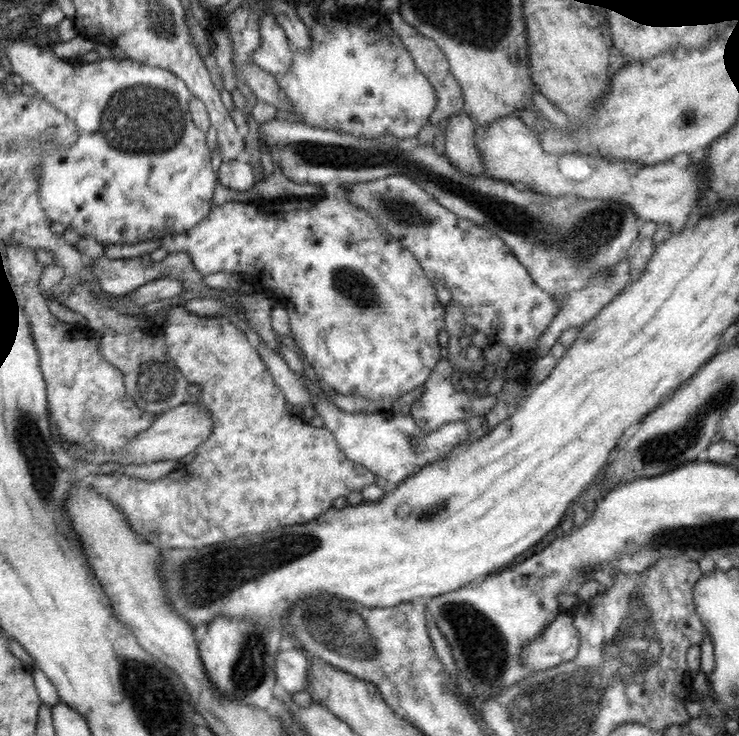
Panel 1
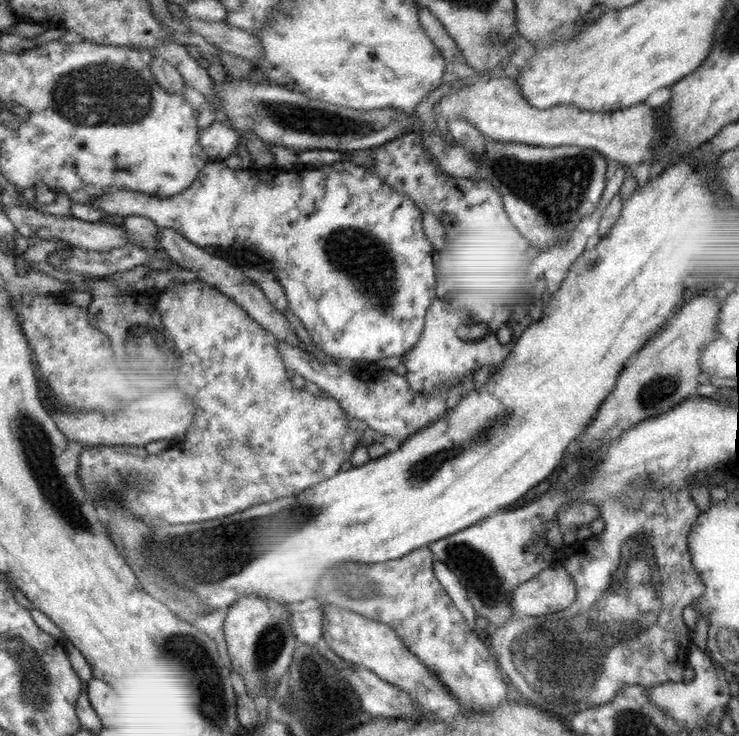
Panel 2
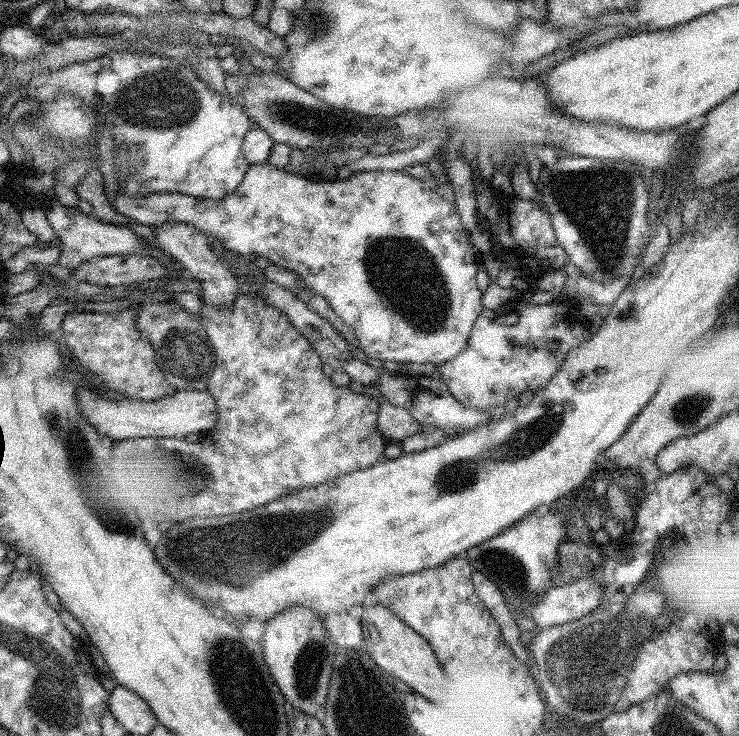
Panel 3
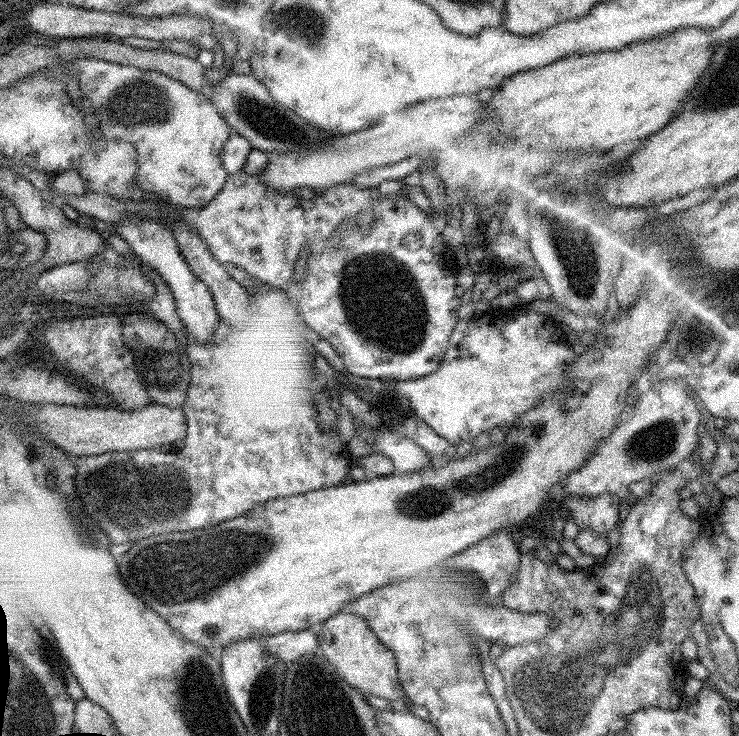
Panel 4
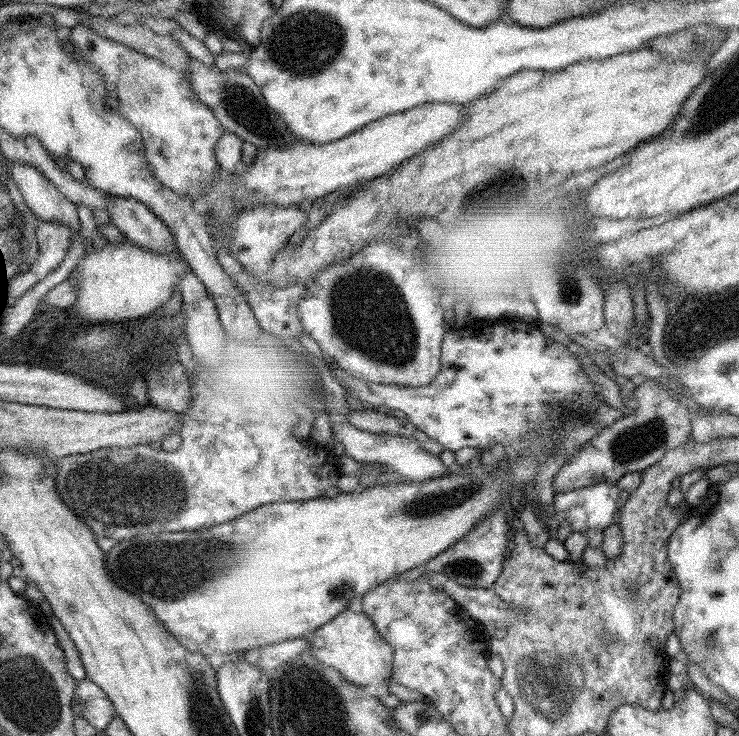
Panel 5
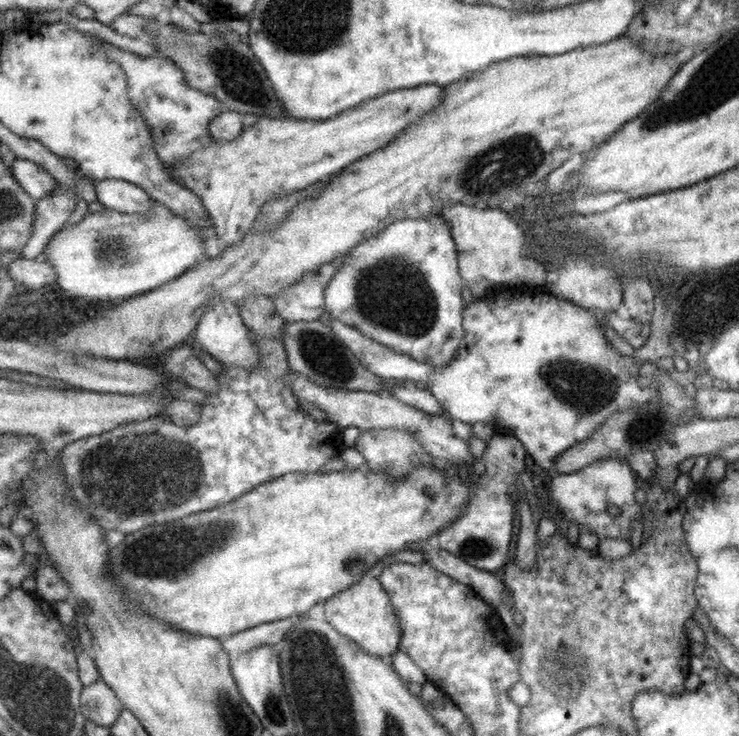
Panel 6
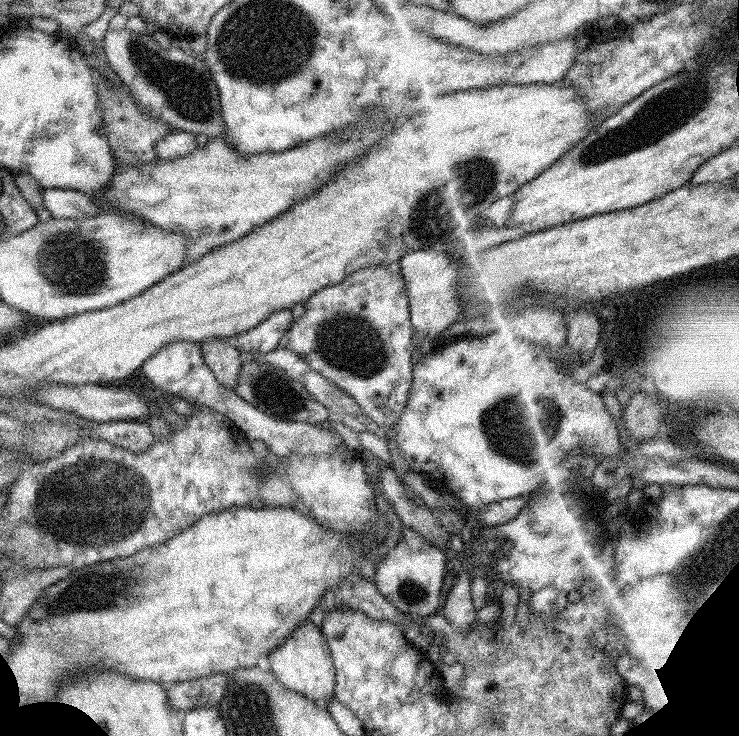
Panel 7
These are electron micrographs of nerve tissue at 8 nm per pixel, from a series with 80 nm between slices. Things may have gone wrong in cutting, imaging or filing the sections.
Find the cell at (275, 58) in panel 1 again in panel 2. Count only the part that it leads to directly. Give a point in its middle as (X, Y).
(257, 0)

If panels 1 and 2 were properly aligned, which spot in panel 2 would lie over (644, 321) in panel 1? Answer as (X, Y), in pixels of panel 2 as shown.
(620, 265)

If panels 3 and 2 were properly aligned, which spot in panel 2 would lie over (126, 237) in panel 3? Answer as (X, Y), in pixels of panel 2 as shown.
(78, 227)

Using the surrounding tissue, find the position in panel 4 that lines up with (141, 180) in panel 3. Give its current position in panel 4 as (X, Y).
(121, 185)

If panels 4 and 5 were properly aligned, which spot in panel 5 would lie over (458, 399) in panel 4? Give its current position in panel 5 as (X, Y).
(455, 406)

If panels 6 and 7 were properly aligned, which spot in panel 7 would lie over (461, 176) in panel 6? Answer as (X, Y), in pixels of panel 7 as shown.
(422, 218)

